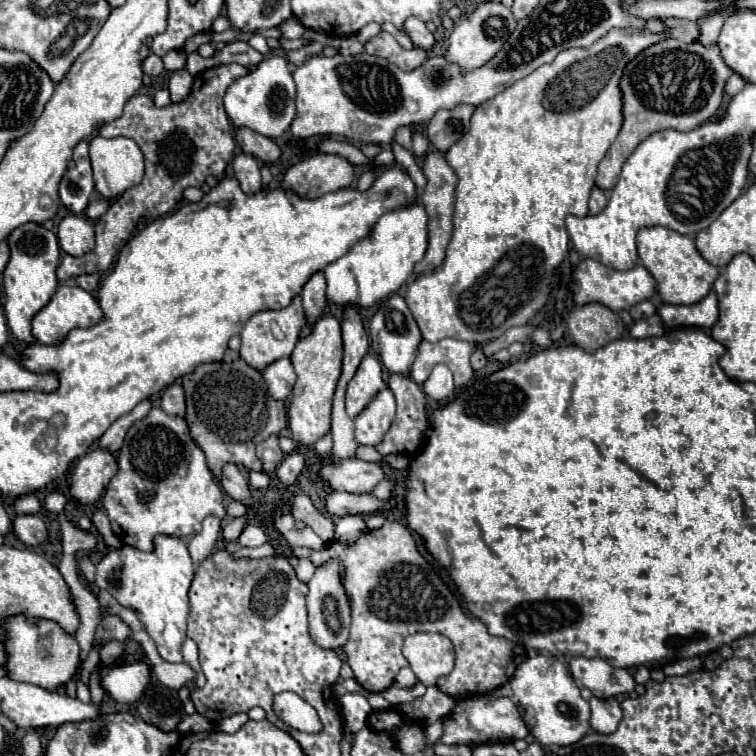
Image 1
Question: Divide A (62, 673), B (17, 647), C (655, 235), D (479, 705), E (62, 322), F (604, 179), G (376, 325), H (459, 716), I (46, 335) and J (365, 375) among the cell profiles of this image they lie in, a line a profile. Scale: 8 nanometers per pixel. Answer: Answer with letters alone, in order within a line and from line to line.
A B
C
D H
E I
F
G
J

